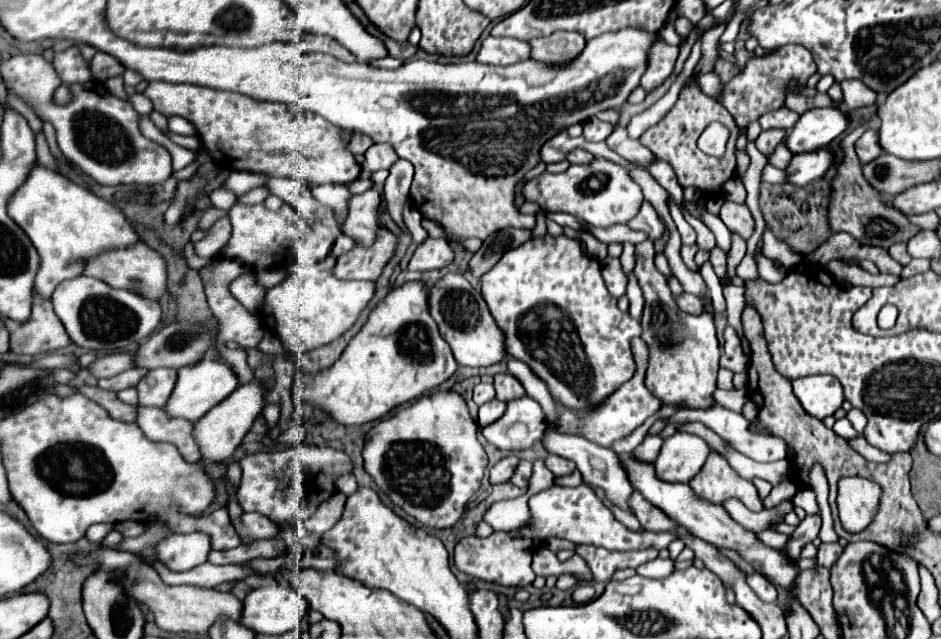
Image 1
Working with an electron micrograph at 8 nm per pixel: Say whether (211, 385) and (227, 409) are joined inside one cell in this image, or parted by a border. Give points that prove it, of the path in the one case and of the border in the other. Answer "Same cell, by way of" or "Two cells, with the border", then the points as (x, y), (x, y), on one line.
Two cells, with the border (193, 423), (200, 420), (216, 404), (225, 400), (239, 385)

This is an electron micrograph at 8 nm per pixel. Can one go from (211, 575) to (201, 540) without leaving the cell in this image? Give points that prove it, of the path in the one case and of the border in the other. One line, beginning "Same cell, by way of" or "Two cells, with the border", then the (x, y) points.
Two cells, with the border (155, 561), (157, 561), (157, 563), (162, 563), (169, 571), (172, 572), (185, 572), (207, 561)

